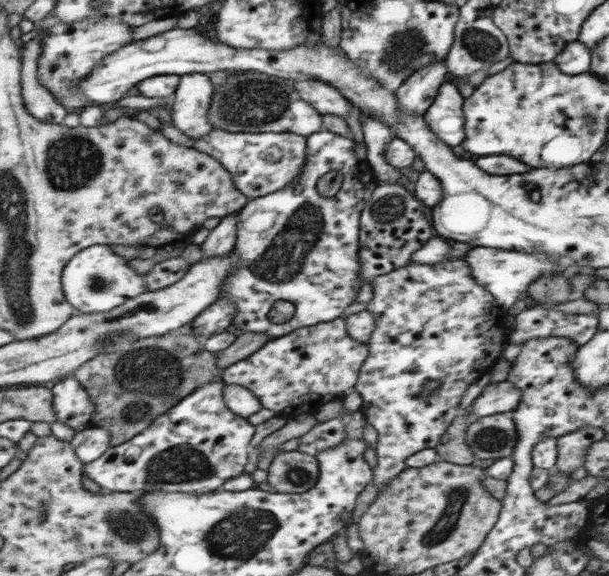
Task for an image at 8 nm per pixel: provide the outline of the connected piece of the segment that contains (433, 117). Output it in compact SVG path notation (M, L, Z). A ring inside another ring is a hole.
M446 80L439 86L439 94L431 106L422 114L427 127L447 146L459 146L465 138L463 103L457 86Z

